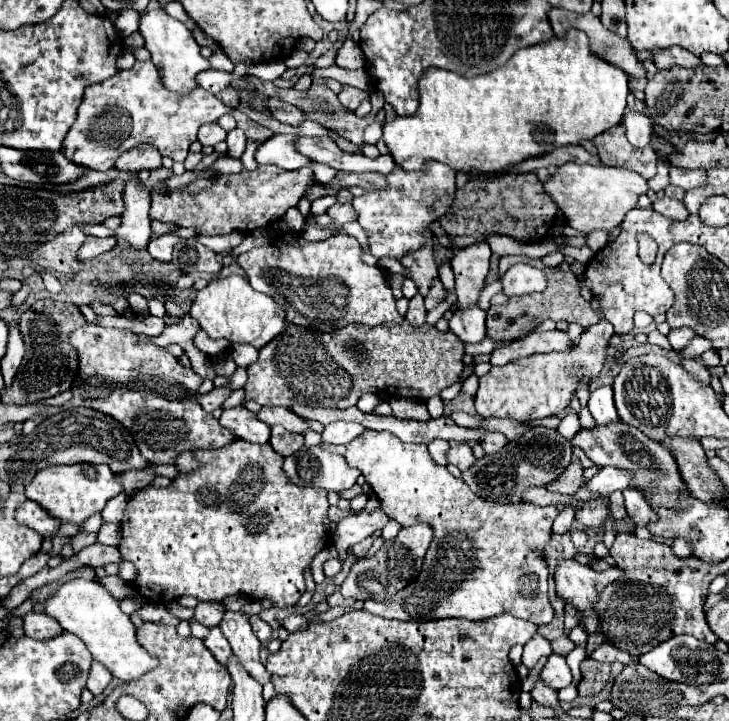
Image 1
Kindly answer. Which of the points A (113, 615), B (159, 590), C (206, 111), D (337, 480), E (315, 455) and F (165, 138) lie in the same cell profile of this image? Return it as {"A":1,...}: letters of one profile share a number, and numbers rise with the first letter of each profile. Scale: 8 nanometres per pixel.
{"A":1,"B":2,"C":3,"D":4,"E":4,"F":3}

